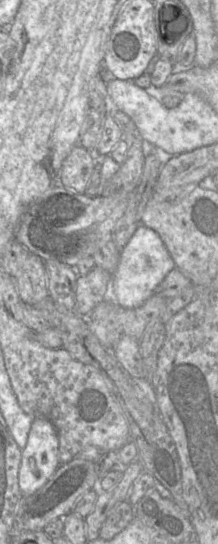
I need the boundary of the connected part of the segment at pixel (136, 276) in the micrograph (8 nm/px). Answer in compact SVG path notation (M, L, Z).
M140 225L124 249L110 284L110 296L127 309L142 305L155 292L166 275L175 268L175 263L160 236L152 229Z

